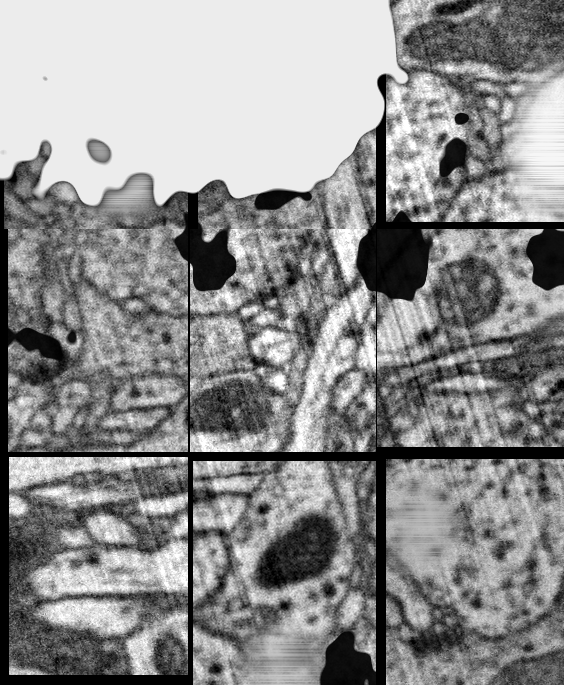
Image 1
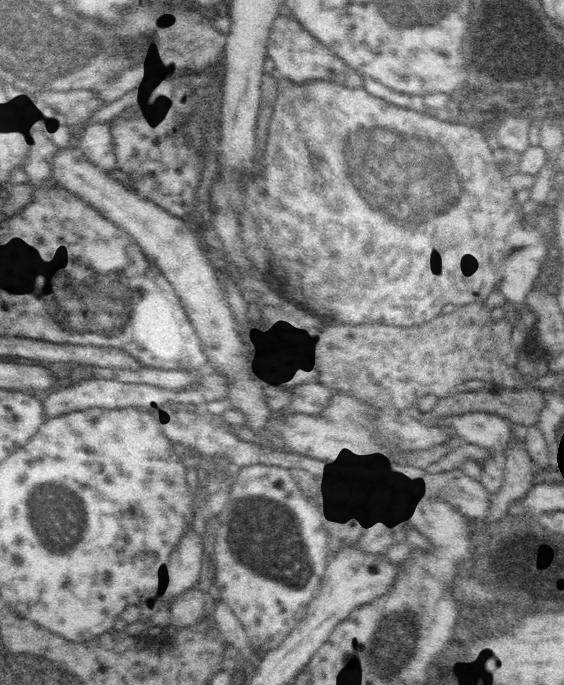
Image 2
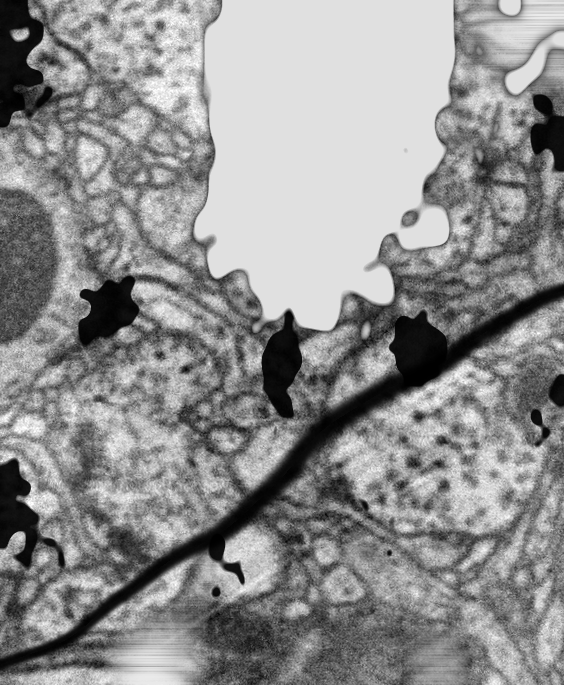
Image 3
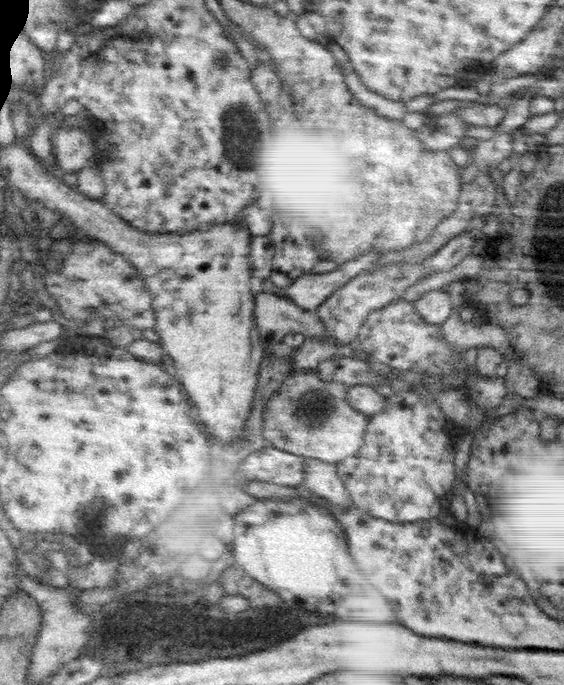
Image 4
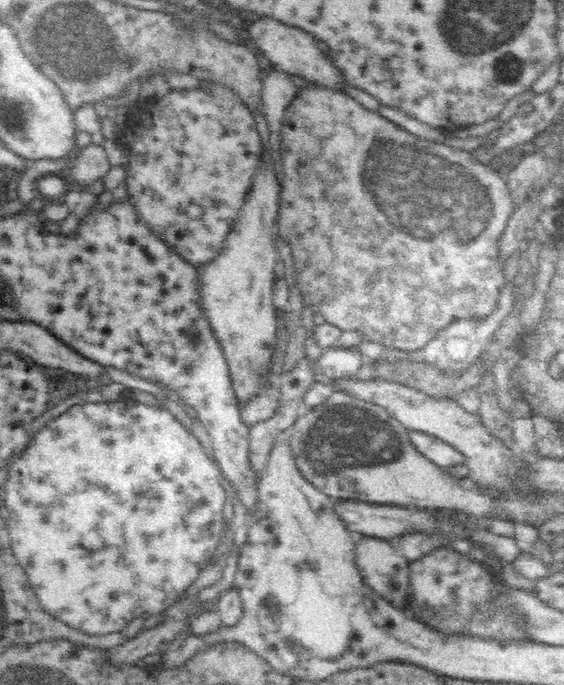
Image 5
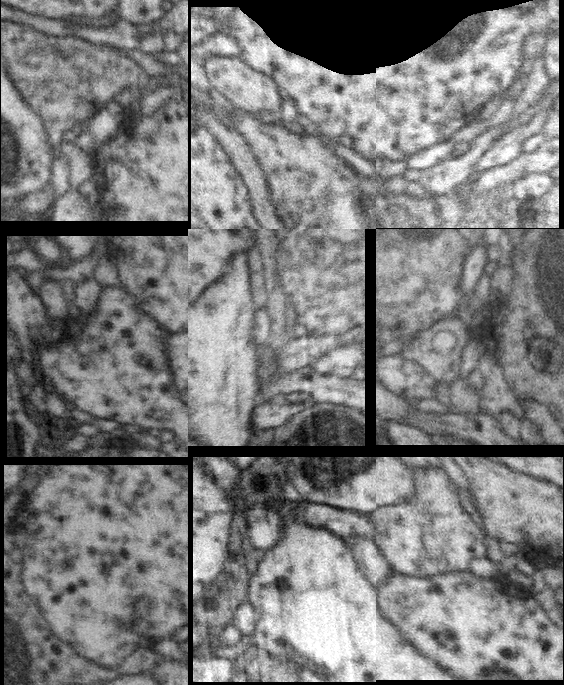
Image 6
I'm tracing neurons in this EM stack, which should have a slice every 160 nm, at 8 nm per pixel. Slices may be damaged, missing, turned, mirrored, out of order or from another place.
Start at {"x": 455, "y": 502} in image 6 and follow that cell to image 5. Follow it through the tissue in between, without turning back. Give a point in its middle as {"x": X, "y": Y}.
{"x": 449, "y": 524}

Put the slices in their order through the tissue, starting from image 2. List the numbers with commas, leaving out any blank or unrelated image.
2, 1, 5, 6, 4, 3

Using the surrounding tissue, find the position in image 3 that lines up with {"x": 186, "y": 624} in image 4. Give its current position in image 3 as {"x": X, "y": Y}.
{"x": 355, "y": 647}

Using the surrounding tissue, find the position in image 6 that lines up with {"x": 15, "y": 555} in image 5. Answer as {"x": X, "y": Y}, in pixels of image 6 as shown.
{"x": 27, "y": 600}

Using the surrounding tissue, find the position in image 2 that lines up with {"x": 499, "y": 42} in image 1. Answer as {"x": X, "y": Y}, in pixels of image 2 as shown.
{"x": 71, "y": 55}

